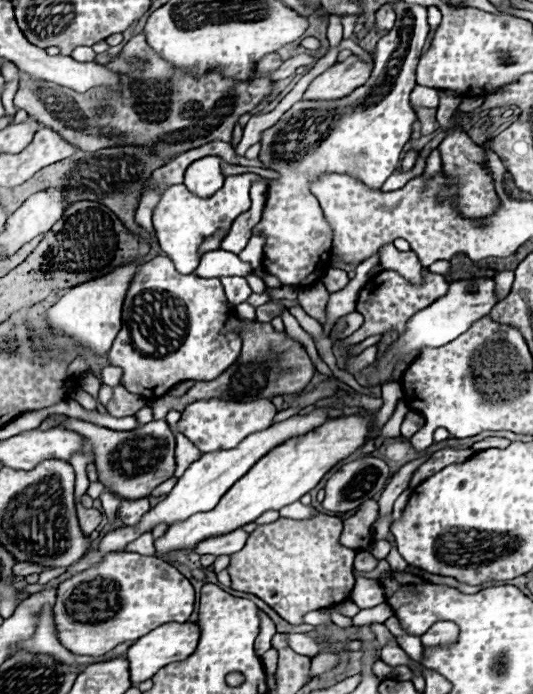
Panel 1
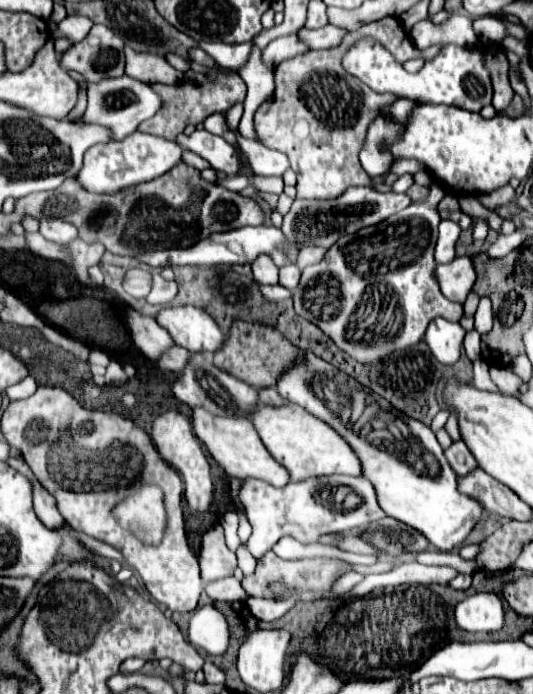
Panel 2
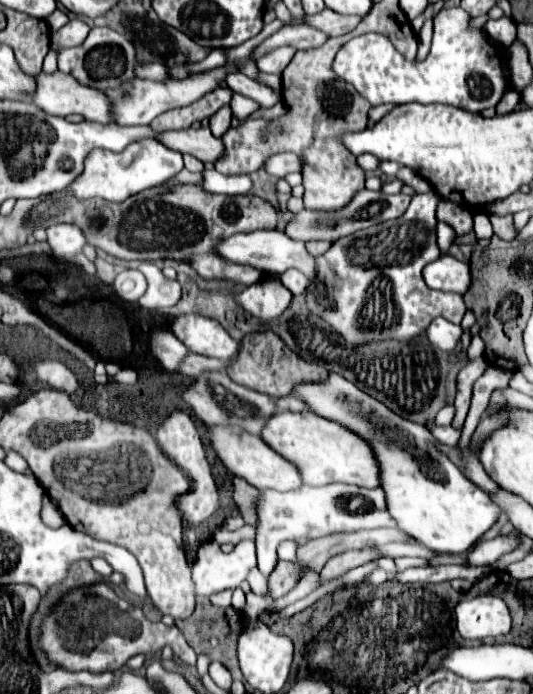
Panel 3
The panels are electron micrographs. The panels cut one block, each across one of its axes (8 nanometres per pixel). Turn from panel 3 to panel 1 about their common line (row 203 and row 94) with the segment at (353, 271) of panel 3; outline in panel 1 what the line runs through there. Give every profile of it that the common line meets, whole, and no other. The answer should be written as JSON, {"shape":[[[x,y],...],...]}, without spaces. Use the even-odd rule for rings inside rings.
{"shape":[[[416,86],[410,94],[412,106],[424,106],[424,108],[438,108],[438,90],[430,90],[426,86]]]}

